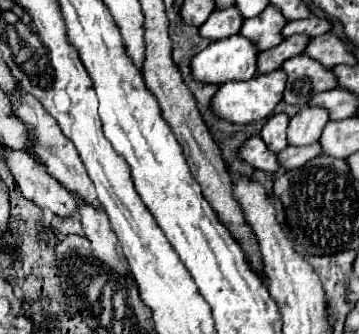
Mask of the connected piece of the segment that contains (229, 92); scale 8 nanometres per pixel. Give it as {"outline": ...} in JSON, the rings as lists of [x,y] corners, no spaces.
{"outline":[[[282,69],[272,71],[268,75],[254,75],[248,81],[232,81],[232,83],[224,83],[218,93],[212,99],[212,111],[232,123],[254,123],[254,121],[262,121],[268,115],[272,115],[274,107],[282,101],[284,95],[284,87],[286,87],[286,73]]]}

